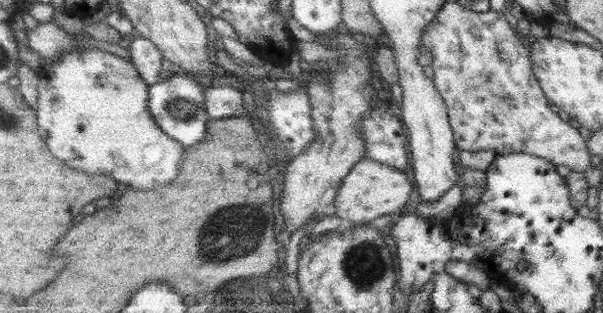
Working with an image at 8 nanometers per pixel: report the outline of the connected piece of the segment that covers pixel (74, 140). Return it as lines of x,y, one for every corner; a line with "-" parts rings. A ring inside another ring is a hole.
80,48
49,66
46,76
40,79
36,110
42,138
58,160
88,174
106,174
140,190
154,190
180,176
186,147
156,124
149,107
150,86
131,61
101,48

